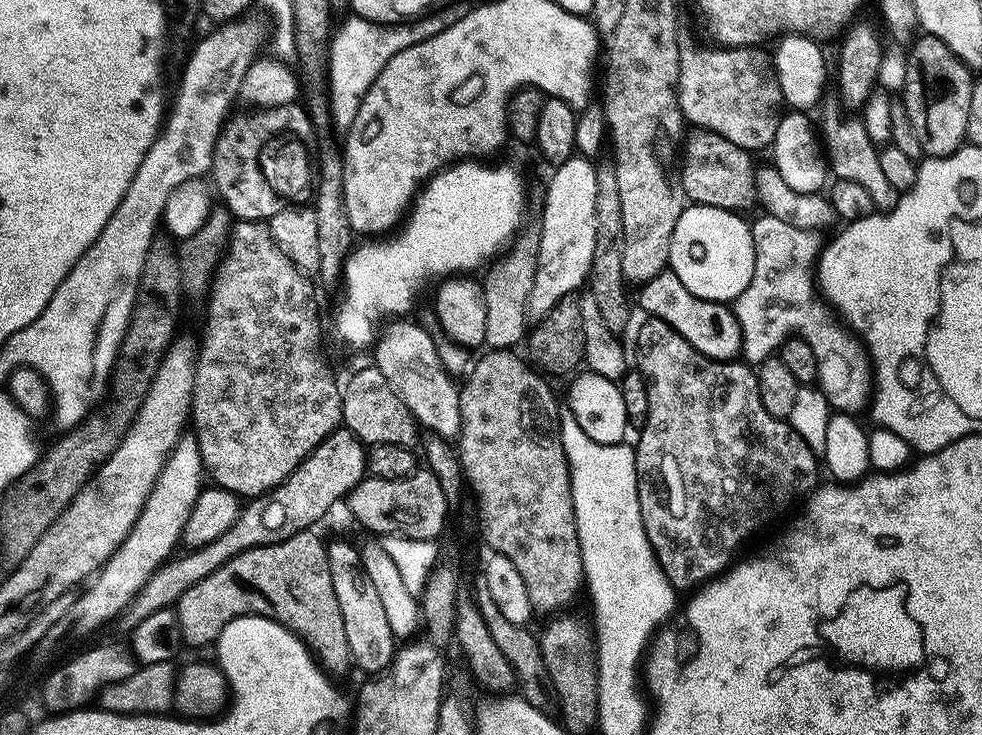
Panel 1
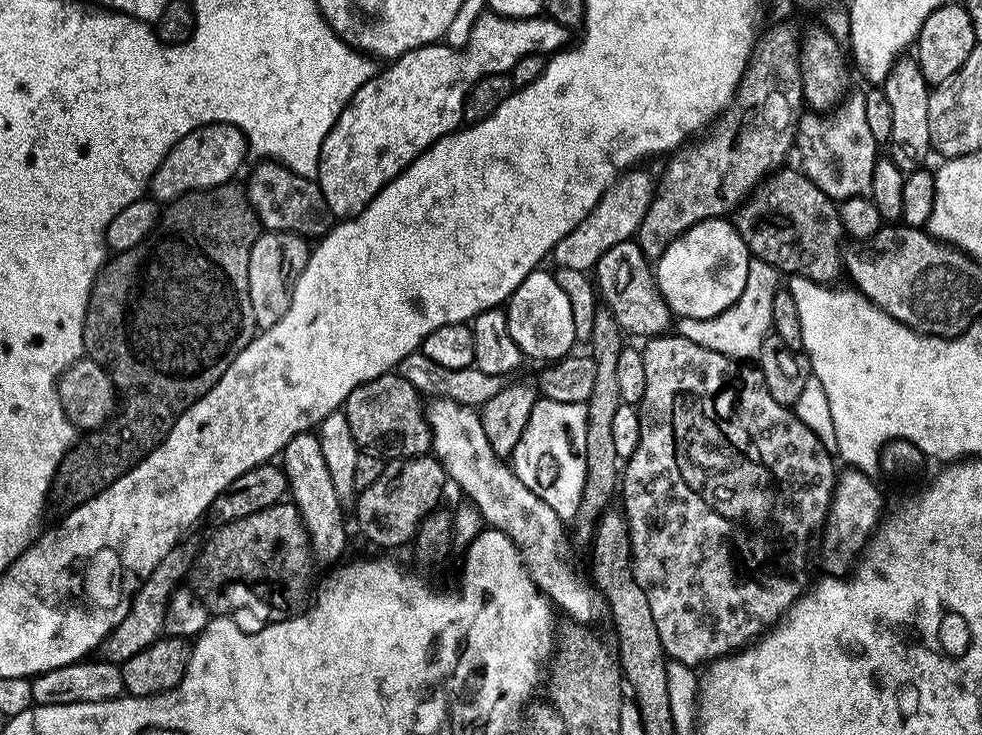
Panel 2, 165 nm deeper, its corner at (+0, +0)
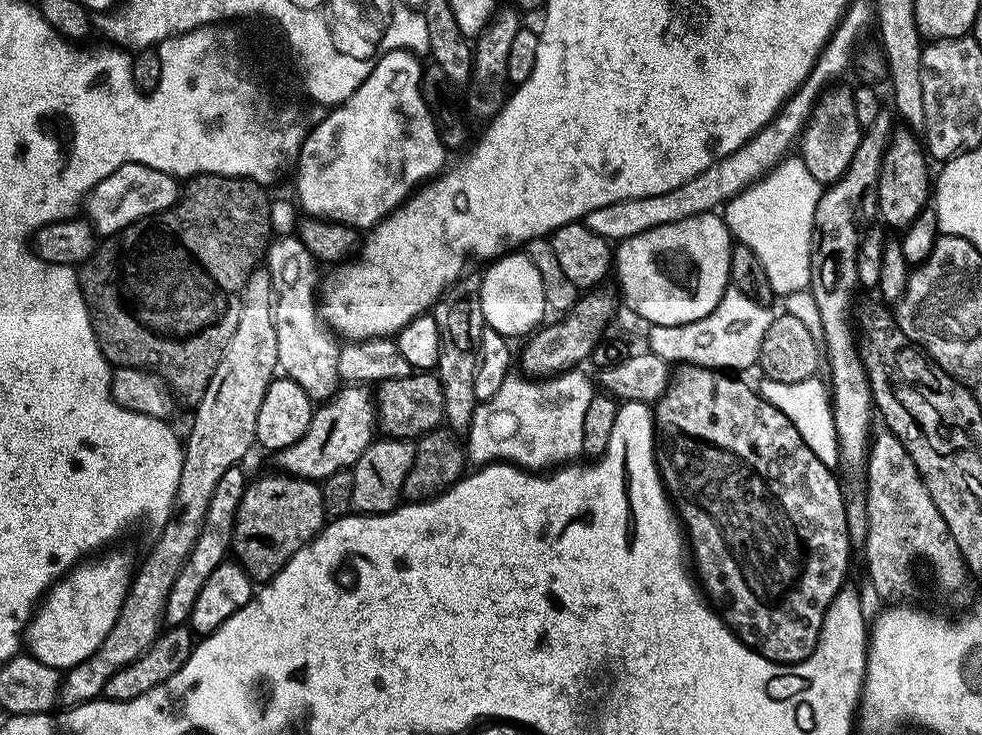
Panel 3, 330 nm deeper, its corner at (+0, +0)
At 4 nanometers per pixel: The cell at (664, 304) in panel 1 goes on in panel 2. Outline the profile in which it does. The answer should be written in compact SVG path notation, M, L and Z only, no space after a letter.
M629 242L610 249L596 264L594 280L598 285L598 292L603 303L604 300L608 303L605 304L607 311L611 312L629 337L662 336L671 329L668 327L674 324L672 311L668 309L668 303L664 301L664 295L660 293L660 288L656 285L655 271L650 267L650 262L644 256L644 251L639 244Z

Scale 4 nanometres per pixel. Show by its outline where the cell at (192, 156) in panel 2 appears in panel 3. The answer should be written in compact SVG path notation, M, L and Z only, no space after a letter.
M127 164L92 191L86 201L86 216L101 237L111 238L139 221L171 211L181 198L182 186L177 177L141 164Z

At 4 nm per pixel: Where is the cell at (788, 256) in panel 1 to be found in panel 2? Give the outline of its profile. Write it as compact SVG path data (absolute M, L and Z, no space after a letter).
M753 258L750 262L750 278L746 278L746 290L742 290L742 298L730 306L718 318L709 320L681 319L678 324L679 335L690 342L698 342L706 350L714 350L714 354L729 356L732 360L752 362L759 357L762 346L768 341L773 331L775 296L782 290L782 274L774 266Z

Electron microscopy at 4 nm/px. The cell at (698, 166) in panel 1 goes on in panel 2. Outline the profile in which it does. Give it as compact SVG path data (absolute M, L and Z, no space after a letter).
M790 167L772 173L749 196L745 204L740 205L734 216L735 226L755 259L774 266L781 274L787 274L789 277L804 276L819 284L835 285L844 268L840 240L845 239L837 201L831 200L822 190L818 190L816 183L804 175L803 171Z

